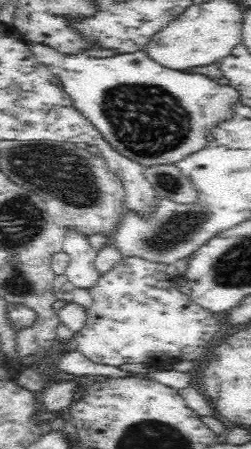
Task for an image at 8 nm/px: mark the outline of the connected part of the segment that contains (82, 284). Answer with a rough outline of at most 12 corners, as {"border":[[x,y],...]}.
{"border":[[68,233],[61,249],[69,257],[63,274],[86,291],[100,271],[87,238]]}

